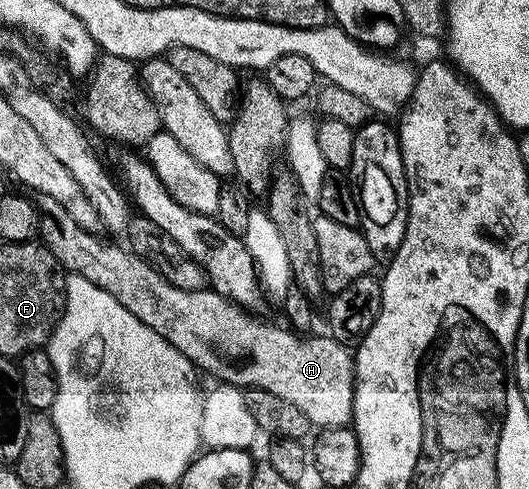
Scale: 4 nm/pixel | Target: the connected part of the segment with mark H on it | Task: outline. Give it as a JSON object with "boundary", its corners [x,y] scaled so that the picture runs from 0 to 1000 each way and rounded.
{"boundary":[[[83,397],[64,399],[66,417],[74,423],[74,476],[83,503],[108,524],[108,532],[119,542],[129,562],[149,560],[168,581],[183,581],[214,613],[229,622],[229,630],[244,630],[267,663],[289,671],[297,687],[319,695],[335,720],[342,720],[361,738],[371,759],[386,757],[391,765],[406,771],[405,779],[414,785],[448,789],[454,793],[480,793],[516,802],[516,810],[531,810],[546,826],[569,834],[577,851],[586,859],[590,873],[628,879],[639,871],[662,873],[665,869],[664,845],[667,843],[667,810],[671,808],[671,744],[667,724],[658,710],[624,687],[592,691],[594,687],[567,689],[563,681],[527,667],[510,667],[505,658],[488,658],[480,640],[469,638],[461,628],[433,616],[418,605],[408,593],[386,589],[382,593],[352,593],[335,589],[297,556],[297,548],[276,536],[265,519],[238,501],[223,503],[223,493],[193,495],[185,476],[153,466],[130,434],[123,434],[117,417],[108,417],[100,401]]]}

